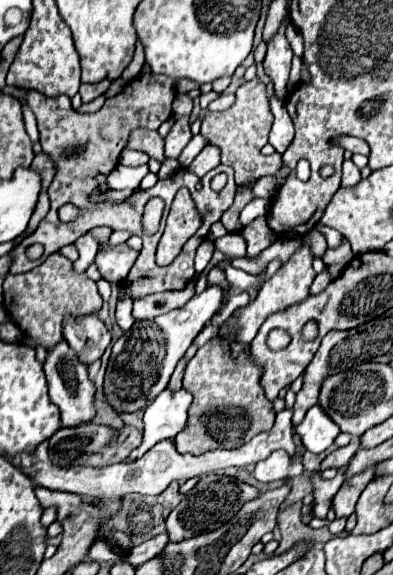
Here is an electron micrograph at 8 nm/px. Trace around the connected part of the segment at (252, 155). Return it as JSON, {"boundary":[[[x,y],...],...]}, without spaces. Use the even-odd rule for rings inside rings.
{"boundary":[[[253,78],[237,88],[235,104],[225,112],[207,112],[201,124],[201,136],[211,144],[221,148],[221,162],[233,166],[235,182],[249,184],[261,176],[275,174],[281,168],[281,158],[263,156],[261,148],[267,144],[269,130],[273,124],[273,114],[269,110],[269,100],[265,96],[265,84],[259,78]]]}

